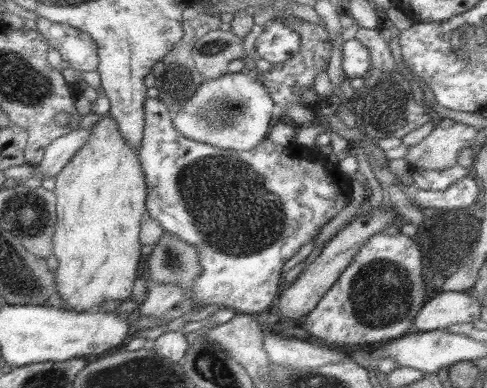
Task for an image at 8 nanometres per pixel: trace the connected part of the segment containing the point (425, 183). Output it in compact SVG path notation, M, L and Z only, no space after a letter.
M454 165L446 170L426 170L423 168L412 168L414 188L429 191L445 191L456 180L468 176L471 168Z

